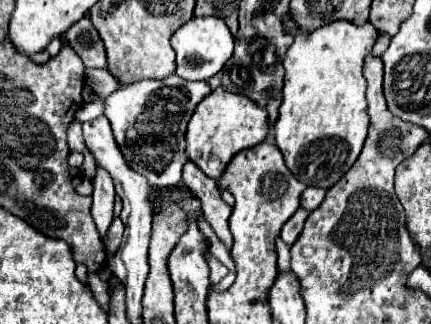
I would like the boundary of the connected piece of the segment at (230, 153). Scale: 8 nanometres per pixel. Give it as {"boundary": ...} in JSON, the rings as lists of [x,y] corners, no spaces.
{"boundary":[[[213,89],[195,109],[187,127],[187,157],[211,179],[219,179],[227,163],[241,151],[263,143],[267,137],[267,111],[243,95]]]}

